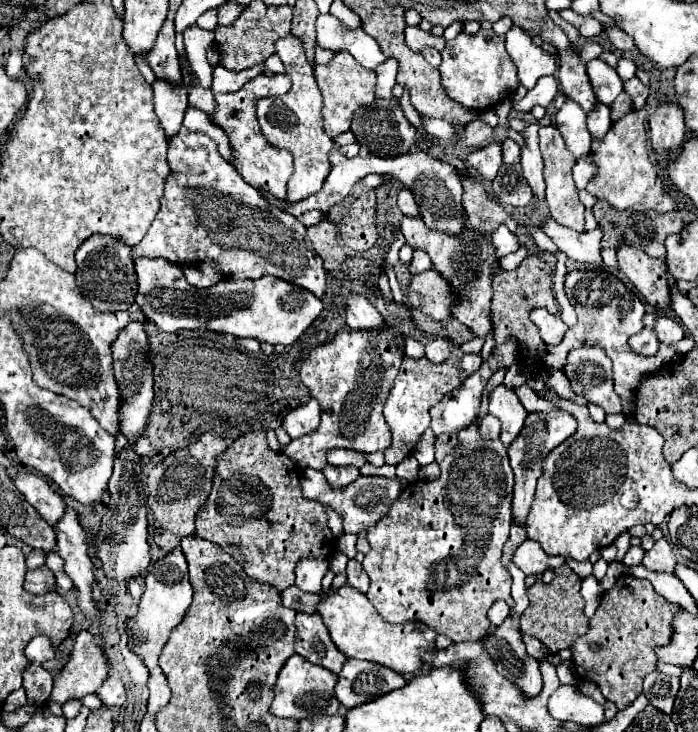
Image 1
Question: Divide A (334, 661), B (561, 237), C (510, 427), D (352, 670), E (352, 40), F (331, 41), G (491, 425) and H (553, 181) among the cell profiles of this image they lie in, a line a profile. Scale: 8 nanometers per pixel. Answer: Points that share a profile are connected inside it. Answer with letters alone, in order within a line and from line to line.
A
B
C
D
E F
G
H

